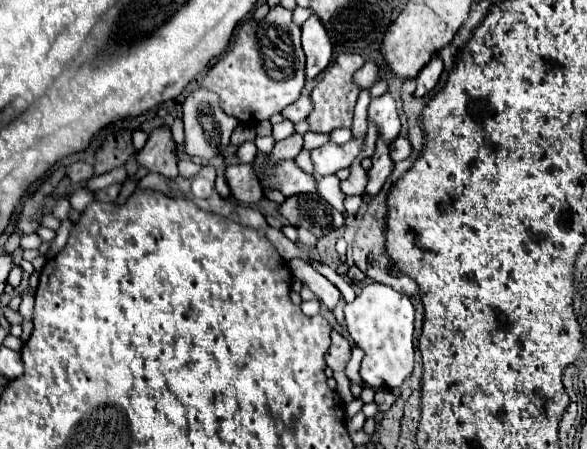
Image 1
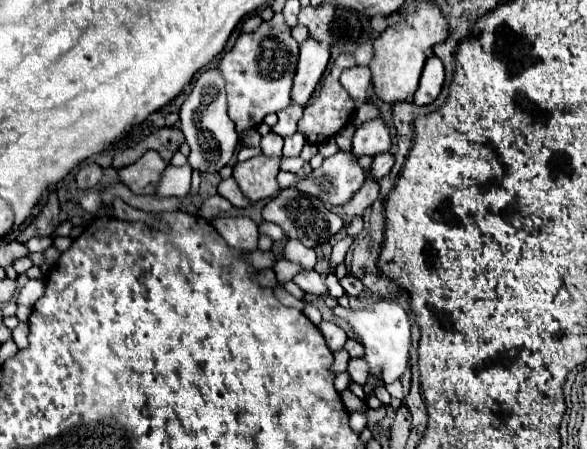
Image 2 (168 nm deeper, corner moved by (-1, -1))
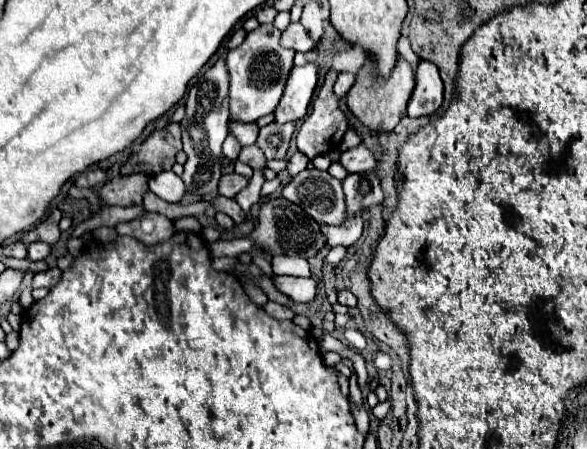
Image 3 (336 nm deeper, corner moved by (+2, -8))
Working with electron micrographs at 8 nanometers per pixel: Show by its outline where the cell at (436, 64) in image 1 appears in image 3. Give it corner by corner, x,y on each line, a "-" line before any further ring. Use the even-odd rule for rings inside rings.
421,60
415,70
415,80
417,84
411,94
407,114
413,118
433,114
443,102
443,82
439,78
437,66
433,62

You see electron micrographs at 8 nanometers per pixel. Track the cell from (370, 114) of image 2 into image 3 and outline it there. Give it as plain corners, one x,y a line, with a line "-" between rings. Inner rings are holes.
349,128
349,130
345,132
345,138
343,138
339,150
349,150
349,148
355,148
355,146
359,146
359,144
361,144
361,136
357,134
357,130

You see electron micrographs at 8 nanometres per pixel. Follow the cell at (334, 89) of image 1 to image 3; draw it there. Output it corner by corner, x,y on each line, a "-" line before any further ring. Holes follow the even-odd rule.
333,68
327,72
317,100
313,102
313,110
303,120
295,138
299,152
303,152
309,160
313,160
319,154
329,154
337,150
343,134
349,128
349,120
339,108
339,98
333,92
337,74
339,72

